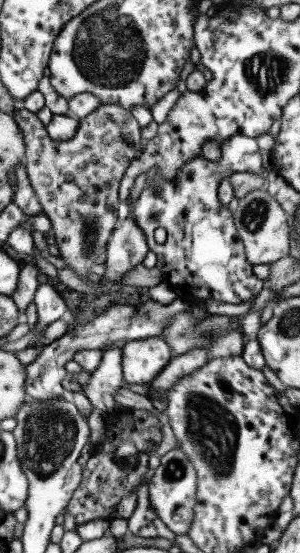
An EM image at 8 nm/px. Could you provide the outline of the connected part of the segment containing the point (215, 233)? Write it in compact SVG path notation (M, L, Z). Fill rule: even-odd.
M246 135L229 137L229 139L222 141L222 143L220 144L220 149L221 159L217 162L207 161L207 159L203 156L192 158L192 161L182 168L180 176L175 182L167 182L165 179L163 179L163 176L156 175L150 187L145 188L143 191L141 191L141 195L139 195L139 198L133 205L132 209L136 225L142 227L142 232L146 234L147 244L149 244L149 250L157 254L156 266L157 269L161 270L161 273L163 273L163 282L167 282L167 285L169 285L169 287L171 287L171 289L175 291L178 299L181 299L183 302L187 302L190 304L197 304L202 300L204 300L205 302L207 300L215 300L221 303L241 304L251 300L253 296L257 296L264 287L264 280L257 278L257 276L253 274L253 265L251 265L251 262L249 262L249 260L247 260L246 258L244 243L243 241L240 241L239 235L237 234L235 221L232 217L232 211L227 206L221 204L220 200L218 199L218 190L220 184L222 183L223 179L226 179L226 177L230 177L231 175L234 175L238 172L255 172L257 176L267 177L268 173L266 173L265 165L263 165L263 157L261 157L259 146L257 146L257 140L255 140L254 137L249 137ZM154 187L157 187L160 190L159 196L154 195ZM160 227L165 229L165 231L167 232L167 239L165 239L165 243L157 243L157 241L155 241L155 230L159 229Z

